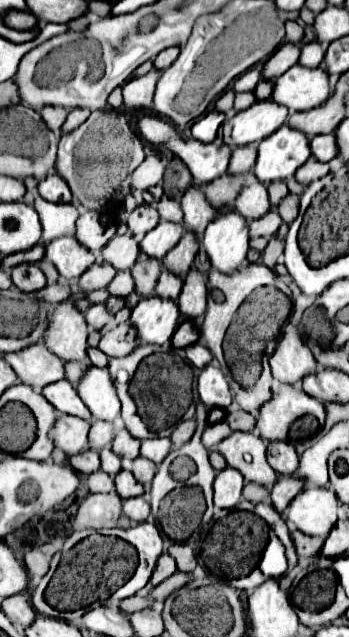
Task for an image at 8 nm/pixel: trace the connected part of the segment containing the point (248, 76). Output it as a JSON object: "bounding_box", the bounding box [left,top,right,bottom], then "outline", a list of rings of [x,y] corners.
{"bounding_box":[234,66,260,94],"outline":[[[260,66],[254,68],[254,70],[248,70],[240,78],[236,78],[234,80],[234,92],[236,94],[240,94],[240,92],[252,92],[258,82],[260,82]]]}

